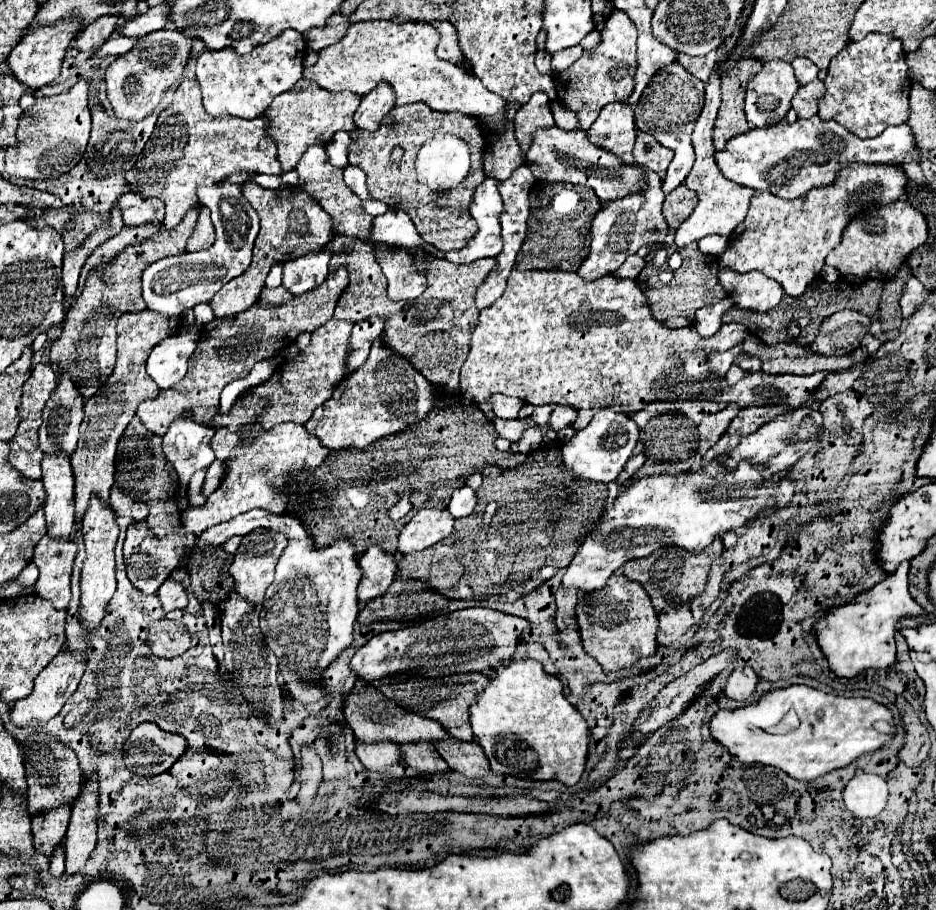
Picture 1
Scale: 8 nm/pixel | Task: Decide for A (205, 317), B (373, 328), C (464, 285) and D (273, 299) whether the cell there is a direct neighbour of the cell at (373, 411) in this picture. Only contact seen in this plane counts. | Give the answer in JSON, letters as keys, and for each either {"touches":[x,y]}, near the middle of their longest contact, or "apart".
{"A":"apart","B":{"touches":[365,359]},"C":{"touches":[407,360]},"D":"apart"}

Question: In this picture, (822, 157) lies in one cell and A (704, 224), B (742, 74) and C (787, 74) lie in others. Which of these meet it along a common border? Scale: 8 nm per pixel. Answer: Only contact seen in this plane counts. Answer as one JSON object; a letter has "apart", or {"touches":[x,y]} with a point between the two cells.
{"A":{"touches":[732,180]},"B":{"touches":[734,136]},"C":{"touches":[769,125]}}

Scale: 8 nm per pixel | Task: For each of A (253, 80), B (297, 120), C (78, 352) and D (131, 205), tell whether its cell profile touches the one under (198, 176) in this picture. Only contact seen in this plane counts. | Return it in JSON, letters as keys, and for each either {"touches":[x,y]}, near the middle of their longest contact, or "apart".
{"A":{"touches":[222,114]},"B":{"touches":[273,142]},"C":{"touches":[181,219]},"D":{"touches":[152,197]}}

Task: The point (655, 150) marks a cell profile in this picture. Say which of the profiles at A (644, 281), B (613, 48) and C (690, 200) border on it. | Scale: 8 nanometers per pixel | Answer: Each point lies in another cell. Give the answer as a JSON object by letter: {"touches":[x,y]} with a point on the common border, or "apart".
{"A":"apart","B":"apart","C":"apart"}

